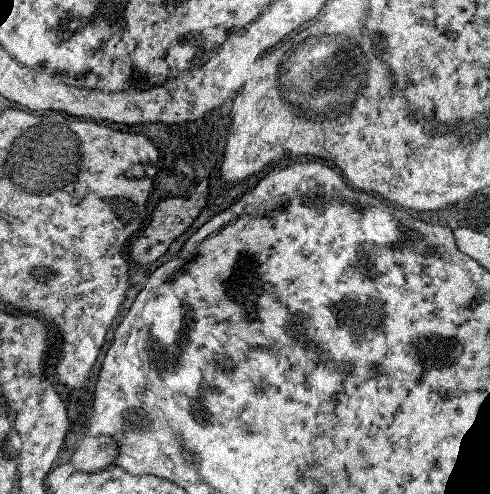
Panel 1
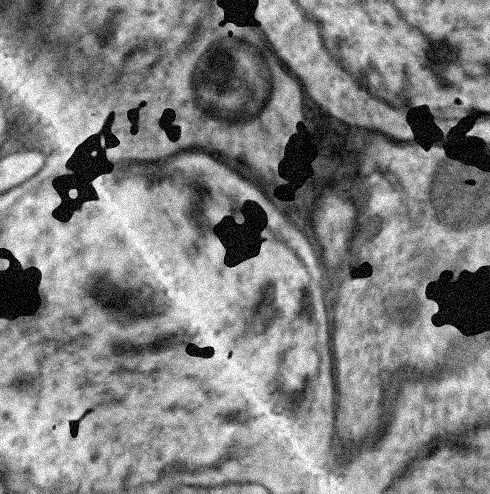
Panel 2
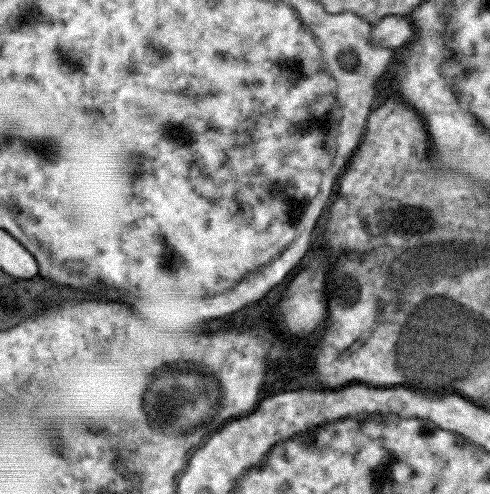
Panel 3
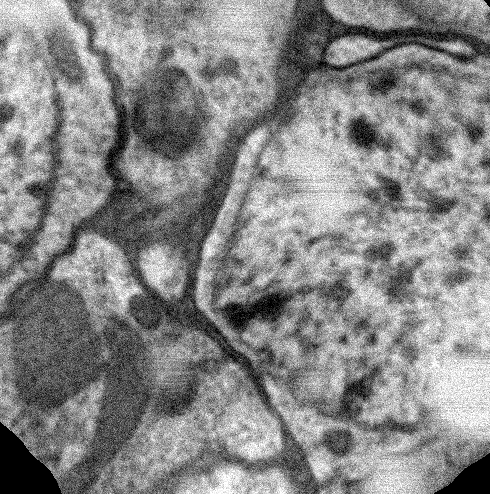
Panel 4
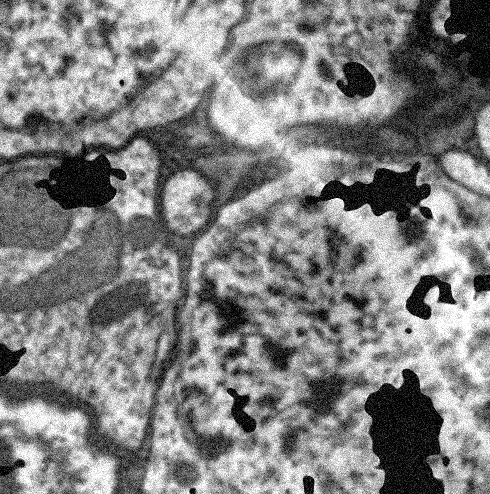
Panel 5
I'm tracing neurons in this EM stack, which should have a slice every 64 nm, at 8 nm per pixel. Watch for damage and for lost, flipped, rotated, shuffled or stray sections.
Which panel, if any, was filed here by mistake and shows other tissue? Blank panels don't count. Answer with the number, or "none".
none

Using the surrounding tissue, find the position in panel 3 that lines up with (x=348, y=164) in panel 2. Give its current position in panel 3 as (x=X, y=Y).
(x=310, y=355)

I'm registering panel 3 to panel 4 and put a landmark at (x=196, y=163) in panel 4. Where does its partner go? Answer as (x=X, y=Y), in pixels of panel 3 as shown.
(x=209, y=360)

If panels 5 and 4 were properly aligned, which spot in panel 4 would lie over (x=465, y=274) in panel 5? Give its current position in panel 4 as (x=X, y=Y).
(x=426, y=129)

